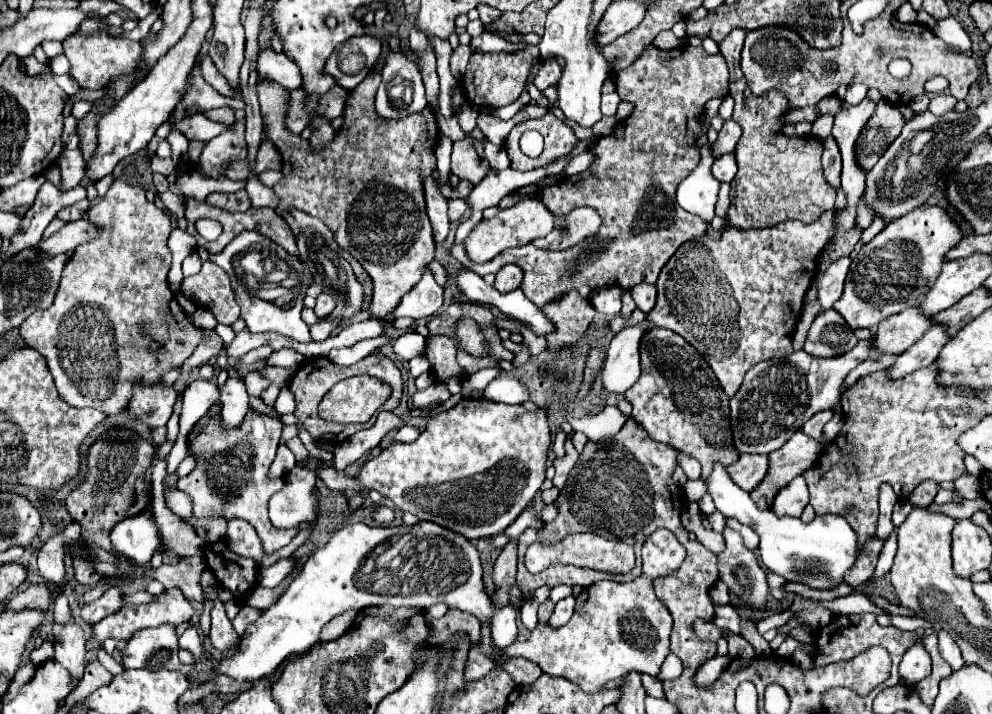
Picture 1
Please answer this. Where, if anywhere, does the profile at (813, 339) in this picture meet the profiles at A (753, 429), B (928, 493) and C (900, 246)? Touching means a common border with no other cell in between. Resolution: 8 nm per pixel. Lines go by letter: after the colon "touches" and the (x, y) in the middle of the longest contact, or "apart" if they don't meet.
A: touches (829, 357)
B: apart
C: touches (842, 318)

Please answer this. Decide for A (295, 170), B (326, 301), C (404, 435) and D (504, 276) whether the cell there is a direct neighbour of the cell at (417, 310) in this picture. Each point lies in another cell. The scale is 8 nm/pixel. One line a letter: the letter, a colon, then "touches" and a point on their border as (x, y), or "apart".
A: touches (407, 292)
B: apart
C: apart
D: apart

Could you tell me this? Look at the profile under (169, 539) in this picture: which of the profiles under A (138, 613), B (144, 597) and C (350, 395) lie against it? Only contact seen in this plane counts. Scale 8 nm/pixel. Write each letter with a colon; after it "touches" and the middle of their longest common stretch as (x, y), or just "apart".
A: apart
B: apart
C: apart

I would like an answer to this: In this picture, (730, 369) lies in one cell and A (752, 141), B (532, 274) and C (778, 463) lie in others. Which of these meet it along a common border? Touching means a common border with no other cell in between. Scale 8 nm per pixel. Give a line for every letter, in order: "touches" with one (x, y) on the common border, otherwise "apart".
A: touches (786, 219)
B: touches (675, 252)
C: apart

